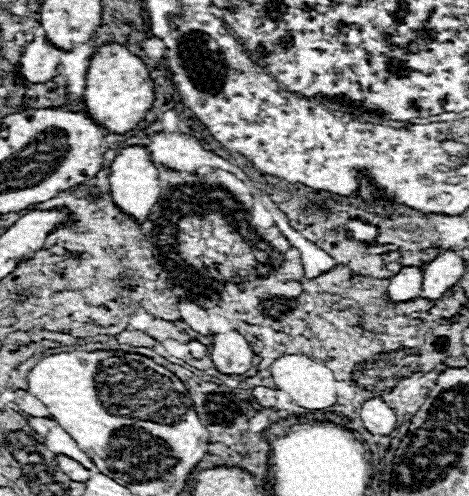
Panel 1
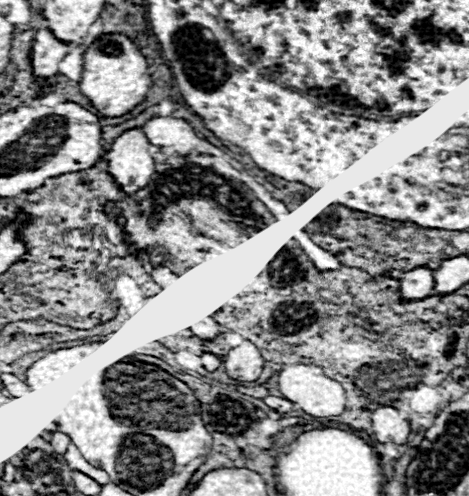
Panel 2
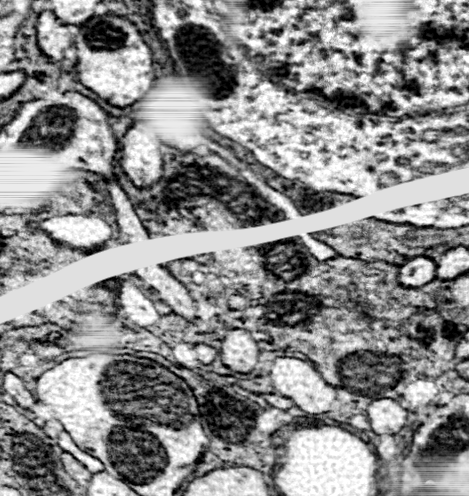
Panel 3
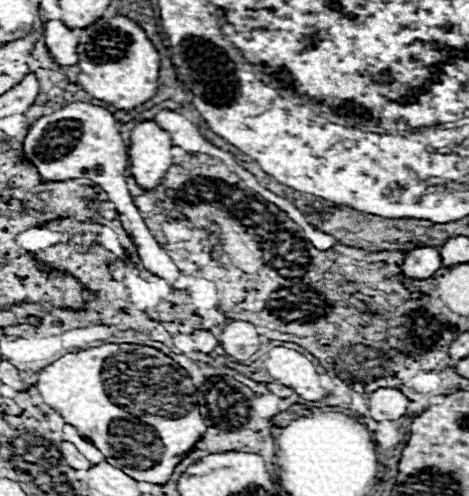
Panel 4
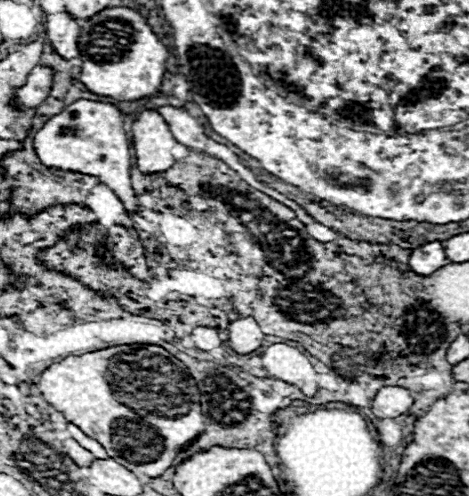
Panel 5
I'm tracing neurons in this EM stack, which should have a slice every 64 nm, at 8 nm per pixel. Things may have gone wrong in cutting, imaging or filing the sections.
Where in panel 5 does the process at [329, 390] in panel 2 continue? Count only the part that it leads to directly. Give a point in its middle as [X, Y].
[284, 362]

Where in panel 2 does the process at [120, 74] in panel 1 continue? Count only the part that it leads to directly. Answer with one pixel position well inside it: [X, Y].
[115, 75]

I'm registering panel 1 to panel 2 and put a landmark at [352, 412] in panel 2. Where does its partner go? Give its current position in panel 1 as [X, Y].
[343, 400]

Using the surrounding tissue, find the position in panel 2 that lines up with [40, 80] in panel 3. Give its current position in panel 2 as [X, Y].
[41, 89]

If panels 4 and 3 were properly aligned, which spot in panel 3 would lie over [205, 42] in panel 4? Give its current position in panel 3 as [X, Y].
[204, 37]

